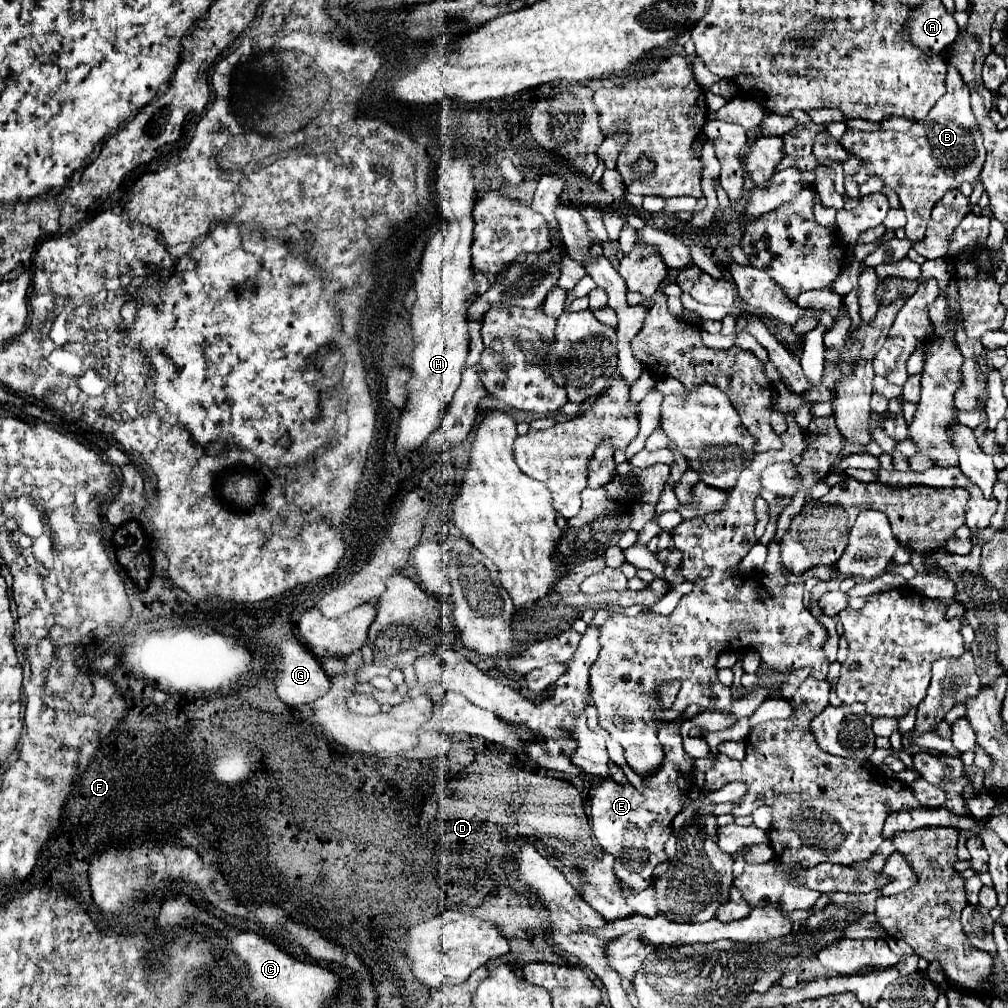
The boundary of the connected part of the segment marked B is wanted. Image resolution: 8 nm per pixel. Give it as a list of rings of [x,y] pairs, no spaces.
[[[948,67],[946,89],[948,91],[932,107],[932,111],[926,115],[926,119],[918,121],[906,133],[900,133],[900,131],[864,133],[864,131],[856,129],[847,129],[844,139],[840,141],[846,149],[850,149],[854,155],[858,155],[862,159],[860,171],[856,175],[856,183],[862,185],[862,183],[868,181],[870,175],[876,173],[878,177],[882,177],[884,185],[888,185],[896,191],[896,195],[898,195],[900,203],[904,205],[908,217],[920,219],[920,225],[928,223],[932,207],[936,205],[936,201],[940,201],[944,197],[946,191],[958,189],[962,183],[978,183],[980,171],[982,171],[982,165],[984,165],[984,159],[986,159],[982,135],[980,135],[980,129],[976,127],[976,119],[974,119],[972,109],[970,109],[970,91],[968,91],[968,85],[964,83],[964,79],[960,79],[960,71],[956,71],[956,67]]]

